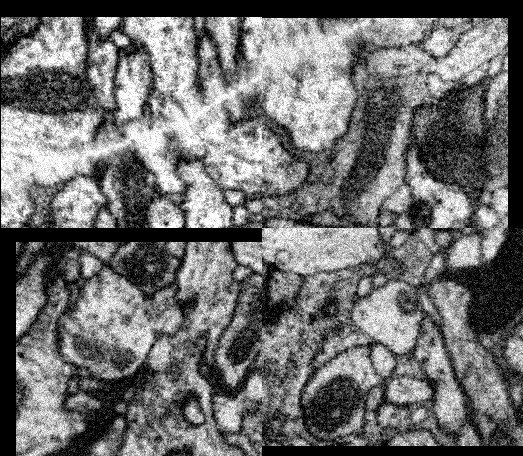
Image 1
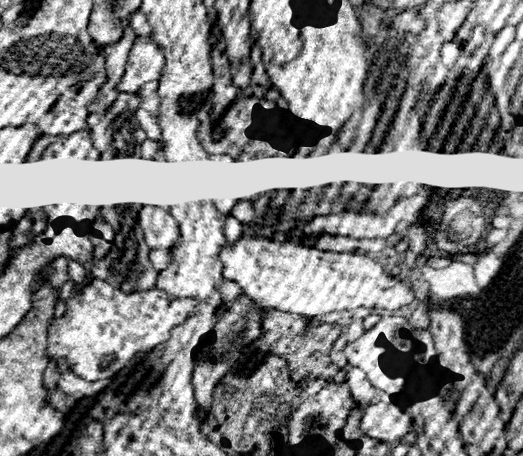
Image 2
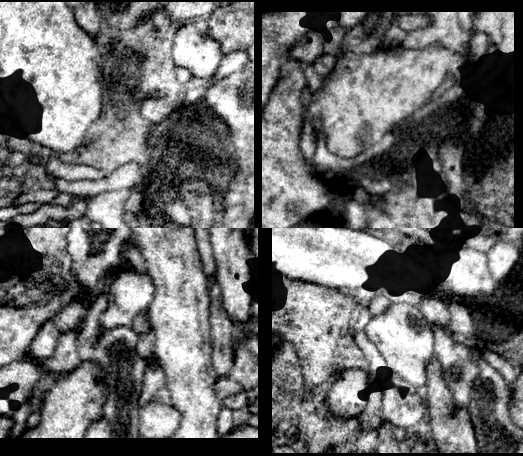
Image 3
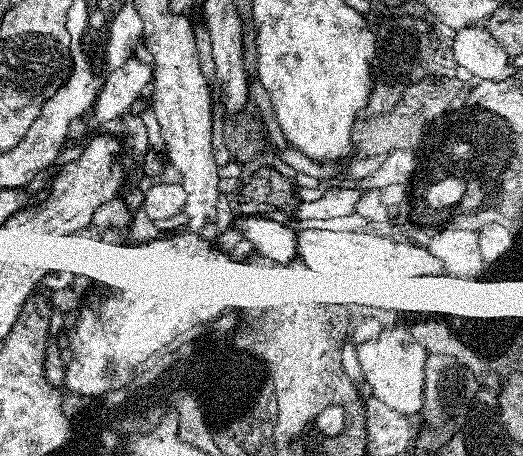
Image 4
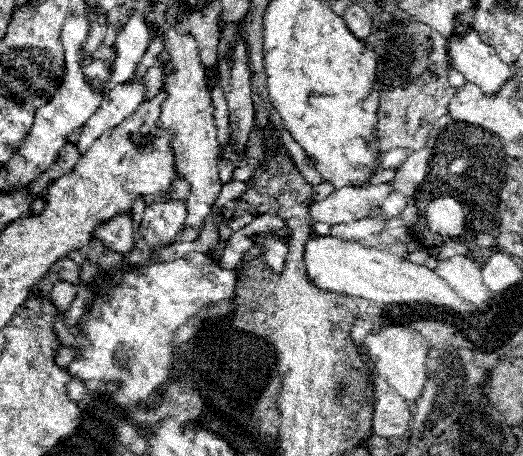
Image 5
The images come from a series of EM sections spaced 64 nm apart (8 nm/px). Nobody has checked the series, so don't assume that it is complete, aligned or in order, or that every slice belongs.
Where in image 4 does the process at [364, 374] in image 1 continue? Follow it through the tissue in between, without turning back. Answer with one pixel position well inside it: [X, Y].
[330, 422]

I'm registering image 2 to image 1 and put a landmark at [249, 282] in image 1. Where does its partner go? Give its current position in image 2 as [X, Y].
[234, 300]

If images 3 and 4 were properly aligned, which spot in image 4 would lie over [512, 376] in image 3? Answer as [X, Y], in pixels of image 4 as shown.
[505, 391]

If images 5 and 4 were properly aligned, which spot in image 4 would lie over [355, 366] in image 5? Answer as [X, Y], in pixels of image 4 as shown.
[349, 390]

